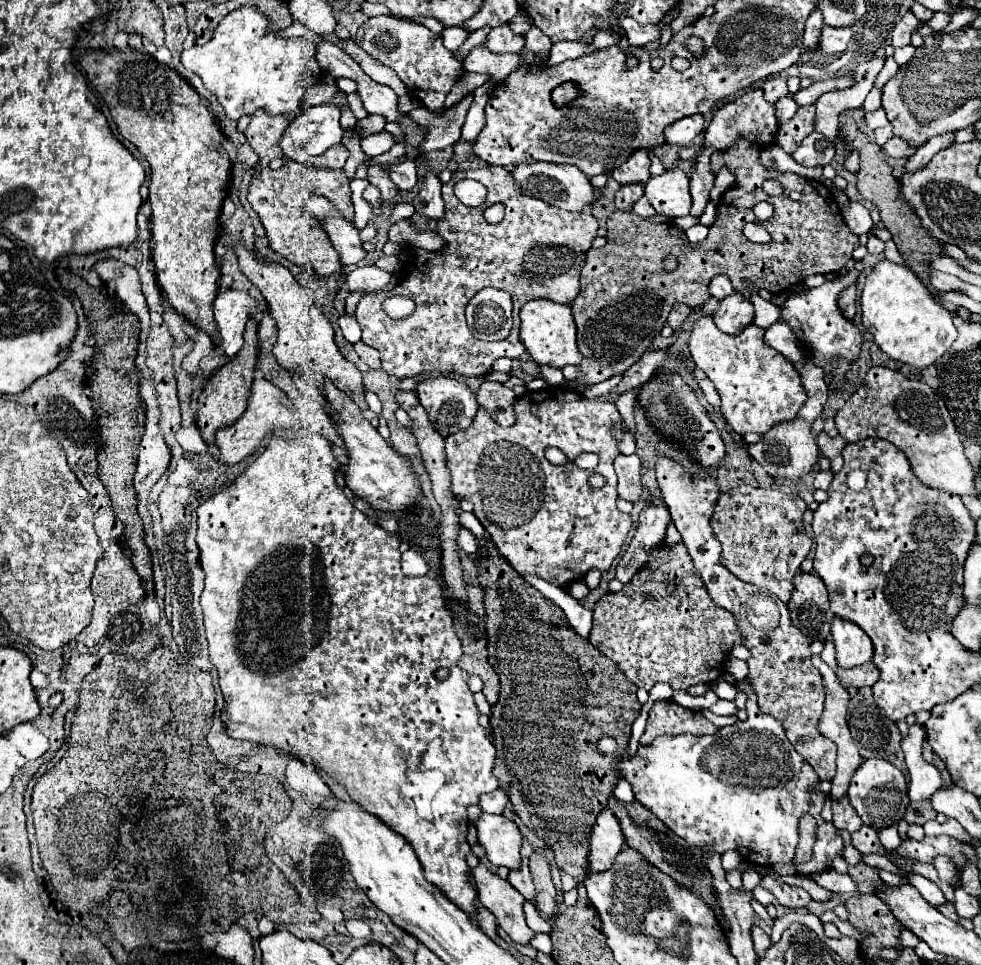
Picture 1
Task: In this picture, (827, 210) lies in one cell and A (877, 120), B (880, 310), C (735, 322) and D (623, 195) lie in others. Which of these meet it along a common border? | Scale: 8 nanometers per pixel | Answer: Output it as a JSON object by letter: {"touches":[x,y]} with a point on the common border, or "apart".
{"A":"apart","B":"apart","C":{"touches":[743,296]},"D":{"touches":[623,210]}}

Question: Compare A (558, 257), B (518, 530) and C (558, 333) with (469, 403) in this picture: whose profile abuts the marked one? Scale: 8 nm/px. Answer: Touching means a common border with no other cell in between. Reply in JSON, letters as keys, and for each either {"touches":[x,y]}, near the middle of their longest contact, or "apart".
{"A":{"touches":[439,375]},"B":{"touches":[467,427]},"C":"apart"}

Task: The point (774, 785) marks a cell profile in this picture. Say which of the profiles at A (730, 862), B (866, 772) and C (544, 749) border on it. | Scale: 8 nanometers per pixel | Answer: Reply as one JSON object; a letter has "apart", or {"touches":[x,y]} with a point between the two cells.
{"A":{"touches":[734,851]},"B":"apart","C":{"touches":[616,764]}}

